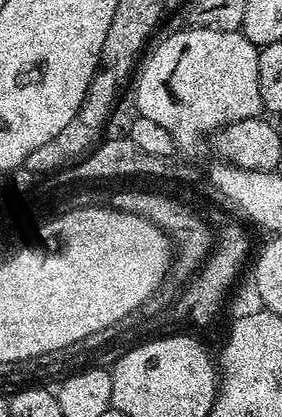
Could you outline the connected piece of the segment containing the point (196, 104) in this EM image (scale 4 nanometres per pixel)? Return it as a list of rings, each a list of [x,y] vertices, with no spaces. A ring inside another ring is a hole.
[[[184,28],[178,33],[171,34],[170,37],[163,38],[157,46],[154,44],[153,54],[151,49],[144,58],[145,66],[143,61],[135,77],[138,114],[151,119],[154,123],[159,123],[159,127],[164,127],[178,150],[193,149],[204,139],[205,133],[207,137],[220,126],[258,116],[262,112],[259,95],[258,46],[252,45],[240,31],[228,33],[214,29]]]

